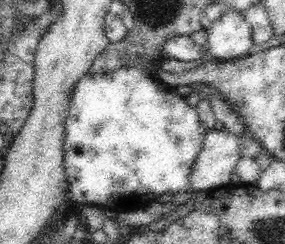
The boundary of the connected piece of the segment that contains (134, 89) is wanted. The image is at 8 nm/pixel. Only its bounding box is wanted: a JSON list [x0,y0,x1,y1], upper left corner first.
[64,66,207,212]

